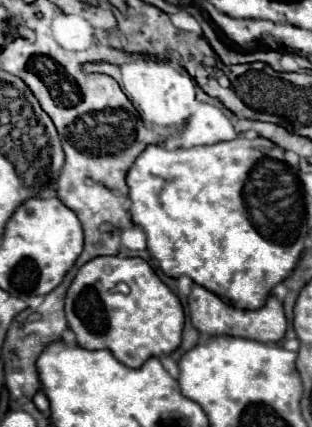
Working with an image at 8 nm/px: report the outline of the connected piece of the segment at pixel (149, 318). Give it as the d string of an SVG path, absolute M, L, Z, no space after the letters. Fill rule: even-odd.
M97 256L79 268L67 290L65 314L79 346L87 350L109 348L117 360L131 368L139 368L151 356L171 354L181 344L185 320L179 298L161 282L155 270L143 258L121 256ZM119 282L129 286L127 306L109 308L99 298L99 290L113 288Z

